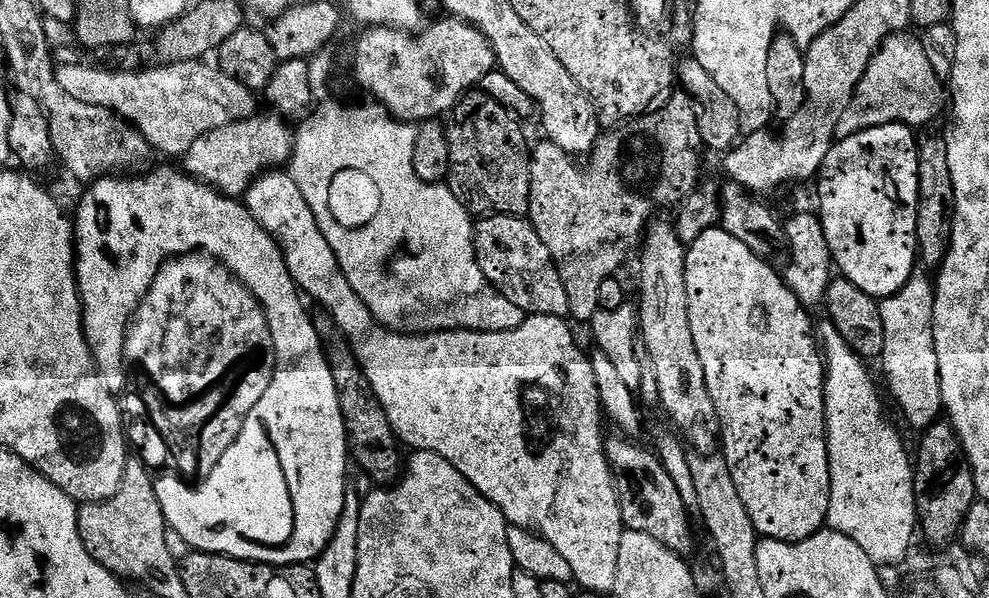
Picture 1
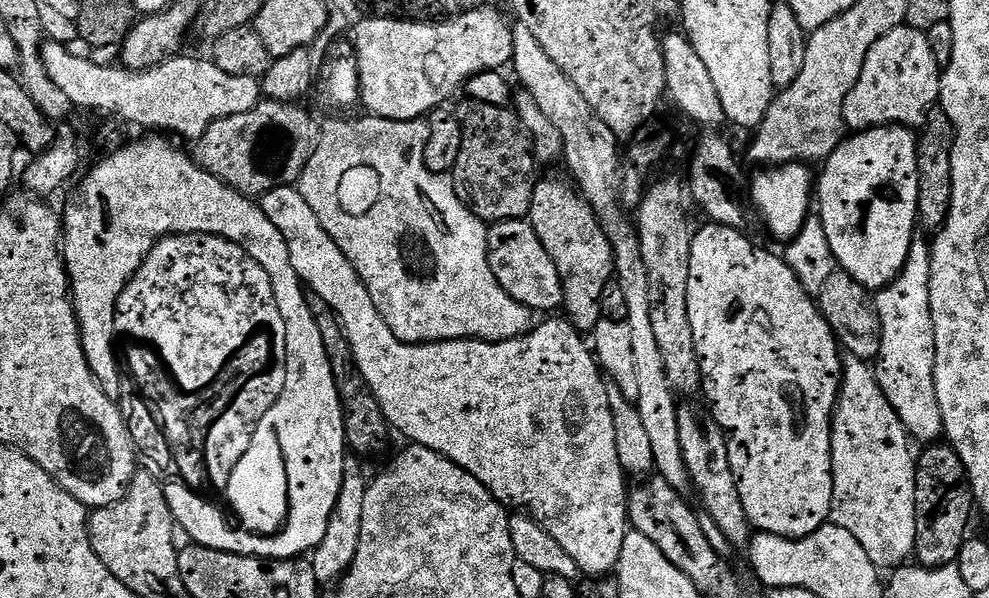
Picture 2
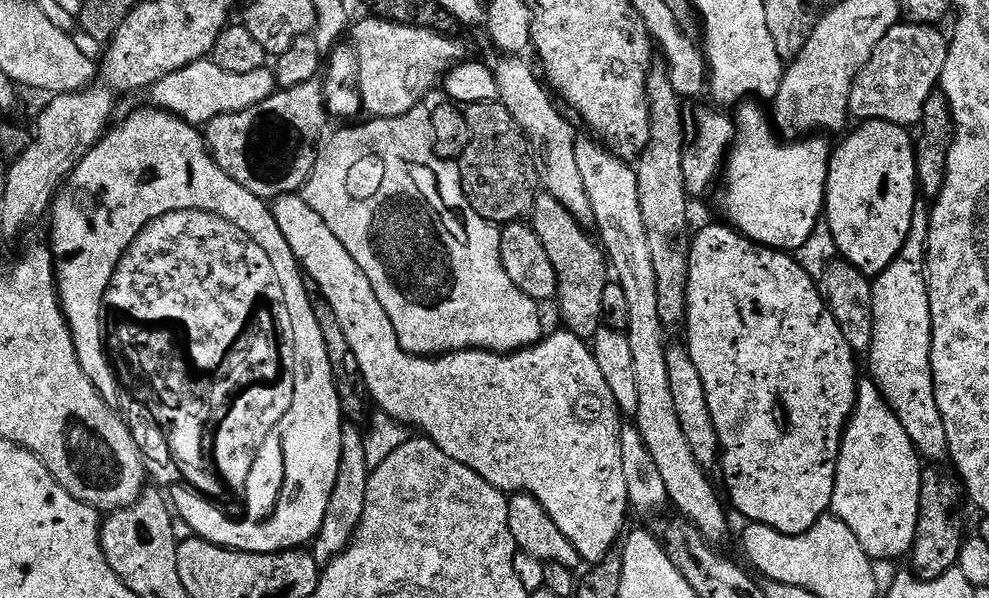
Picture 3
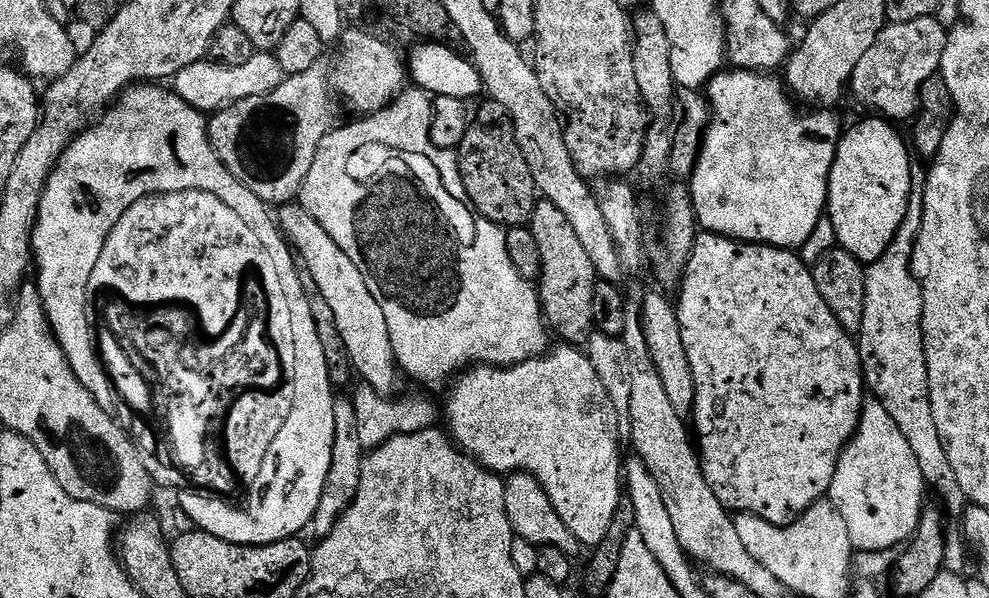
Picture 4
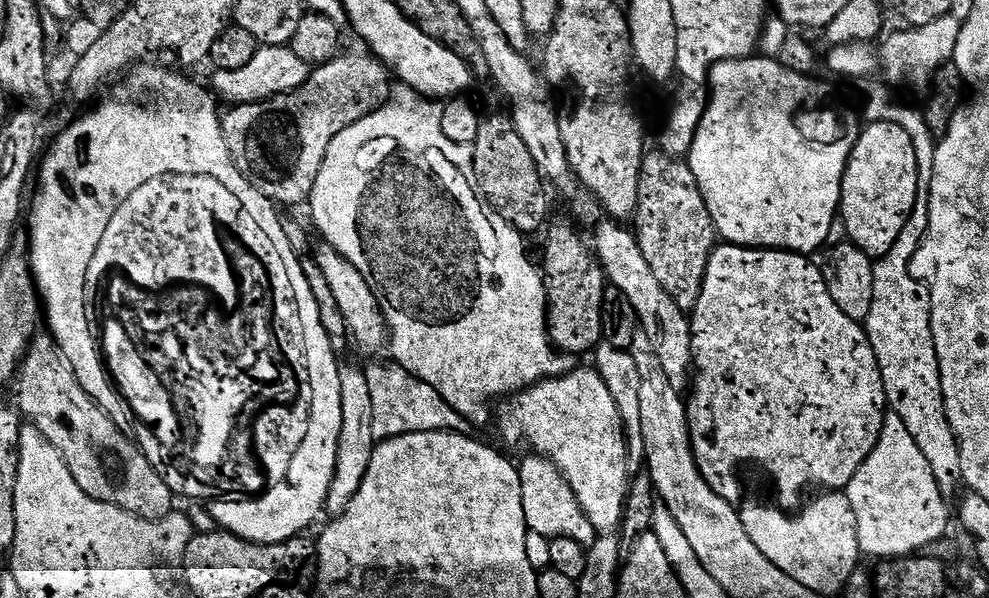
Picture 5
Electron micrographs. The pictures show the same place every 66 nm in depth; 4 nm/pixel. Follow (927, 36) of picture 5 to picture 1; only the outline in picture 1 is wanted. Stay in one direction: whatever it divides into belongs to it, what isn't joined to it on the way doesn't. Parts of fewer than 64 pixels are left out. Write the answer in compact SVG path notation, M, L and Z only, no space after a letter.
M905 30L888 37L874 54L866 74L862 74L862 82L858 82L856 92L850 98L850 106L846 106L842 118L838 118L837 140L887 124L907 124L913 130L920 130L931 125L943 108L945 111L945 85L938 74L934 74L919 35L911 36L910 33Z

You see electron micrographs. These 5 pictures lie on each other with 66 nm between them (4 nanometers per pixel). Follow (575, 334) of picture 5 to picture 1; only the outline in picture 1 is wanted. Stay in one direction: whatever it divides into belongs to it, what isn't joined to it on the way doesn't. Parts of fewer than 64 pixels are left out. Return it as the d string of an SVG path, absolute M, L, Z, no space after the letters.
M676 90L671 93L670 98L665 99L663 103L645 112L642 116L628 118L623 121L621 128L616 128L613 132L605 131L597 140L595 148L592 149L587 157L588 165L583 168L573 157L568 155L566 150L562 150L562 146L551 142L543 142L531 149L532 165L530 166L530 206L528 207L527 219L534 226L534 230L538 234L538 238L542 238L542 242L546 242L546 246L550 250L550 254L556 263L558 274L562 278L562 286L566 286L566 302L568 303L568 316L573 321L584 320L590 322L594 318L596 312L601 311L598 298L602 291L602 282L606 282L606 278L616 276L619 268L623 266L624 259L628 256L628 251L632 247L641 243L642 237L650 223L657 215L659 208L664 208L667 204L673 206L679 205L681 201L697 191L700 180L700 152L704 148L704 143L700 137L700 118L694 101L688 97L688 93L683 90Z

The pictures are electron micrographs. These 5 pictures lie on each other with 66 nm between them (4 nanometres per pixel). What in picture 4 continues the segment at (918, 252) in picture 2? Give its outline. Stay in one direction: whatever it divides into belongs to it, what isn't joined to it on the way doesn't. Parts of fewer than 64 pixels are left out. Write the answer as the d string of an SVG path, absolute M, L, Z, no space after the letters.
M916 186L908 199L906 218L896 232L894 242L880 260L867 265L864 273L866 306L858 333L858 347L867 391L882 402L898 430L906 434L906 442L910 442L910 450L914 450L918 466L922 466L925 485L940 495L947 519L960 522L966 511L966 497L962 486L958 486L944 440L934 422L924 349L924 291L920 288L920 281L912 275L912 255L922 230L923 213L924 189Z

